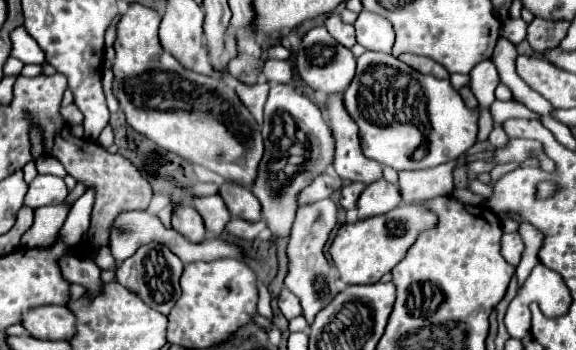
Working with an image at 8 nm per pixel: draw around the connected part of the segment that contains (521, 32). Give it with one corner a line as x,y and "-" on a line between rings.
519,18
519,20
515,20
515,22
511,22
511,24
505,24
505,22
501,22
501,38
507,38
511,44
519,44
519,42
523,42
525,40
525,32
527,32
527,24

